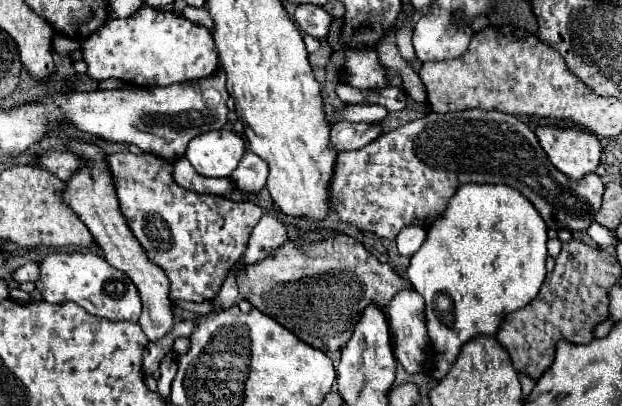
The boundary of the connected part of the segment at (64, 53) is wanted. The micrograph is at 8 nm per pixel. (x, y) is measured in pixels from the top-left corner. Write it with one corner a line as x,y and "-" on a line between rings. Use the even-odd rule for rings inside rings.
54,36
54,50
62,56
62,58
70,58
70,54
74,50
80,48
80,42
78,40
72,40
72,38
66,38
66,36

